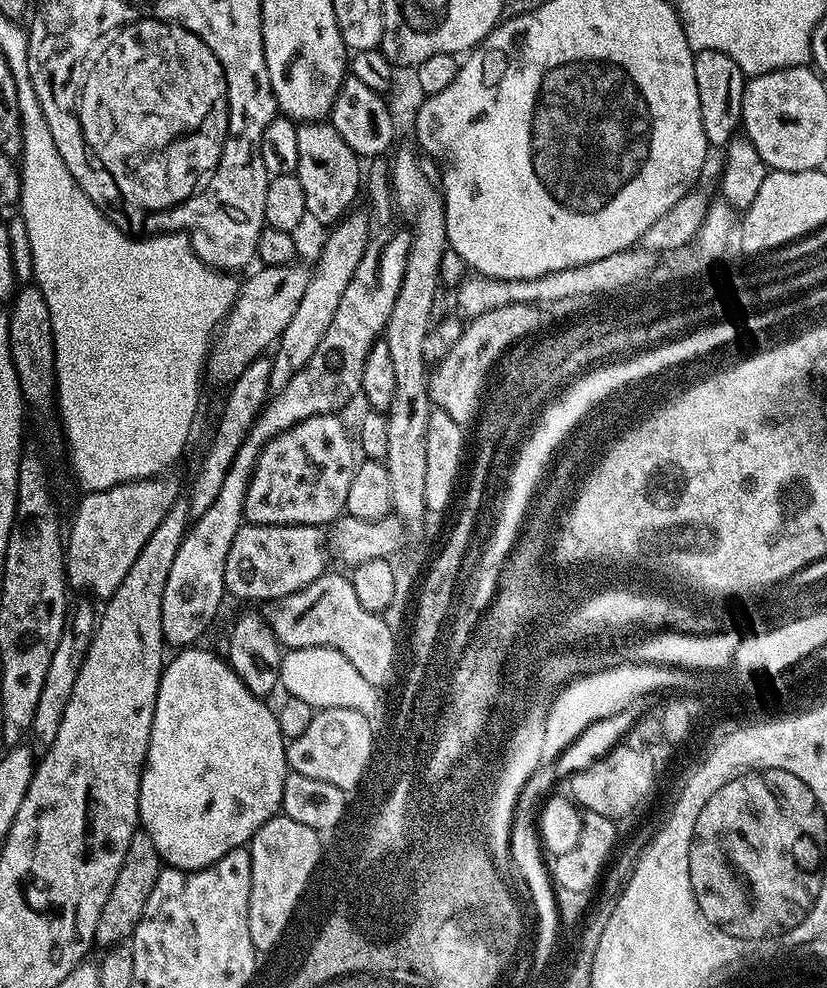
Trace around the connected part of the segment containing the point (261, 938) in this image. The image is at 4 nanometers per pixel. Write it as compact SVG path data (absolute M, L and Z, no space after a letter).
M277 814L264 823L253 834L250 841L250 906L248 907L248 925L250 926L250 942L254 942L257 953L268 954L279 942L276 939L277 932L283 928L287 920L292 901L296 900L297 892L300 892L301 884L308 876L312 863L321 856L319 836L315 828L304 826L302 822L296 822L294 818Z

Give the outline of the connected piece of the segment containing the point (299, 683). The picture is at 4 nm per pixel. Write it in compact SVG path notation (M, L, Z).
M294 648L285 651L280 661L280 684L287 695L302 698L302 702L314 710L349 708L365 714L378 711L373 687L336 648Z

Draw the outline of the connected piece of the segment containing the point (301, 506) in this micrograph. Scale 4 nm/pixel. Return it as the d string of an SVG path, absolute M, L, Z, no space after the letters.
M336 414L311 416L298 422L293 428L280 432L265 444L256 457L256 469L246 494L244 518L249 524L309 524L328 526L346 509L346 494L350 494L350 482L356 473L358 448L354 436Z

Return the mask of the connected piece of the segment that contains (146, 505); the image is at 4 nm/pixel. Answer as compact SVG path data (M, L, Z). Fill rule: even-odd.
M161 474L146 480L127 480L106 490L83 493L72 516L72 529L66 532L66 579L73 589L89 588L101 598L118 590L130 566L134 566L134 558L181 495L179 486L166 477Z

